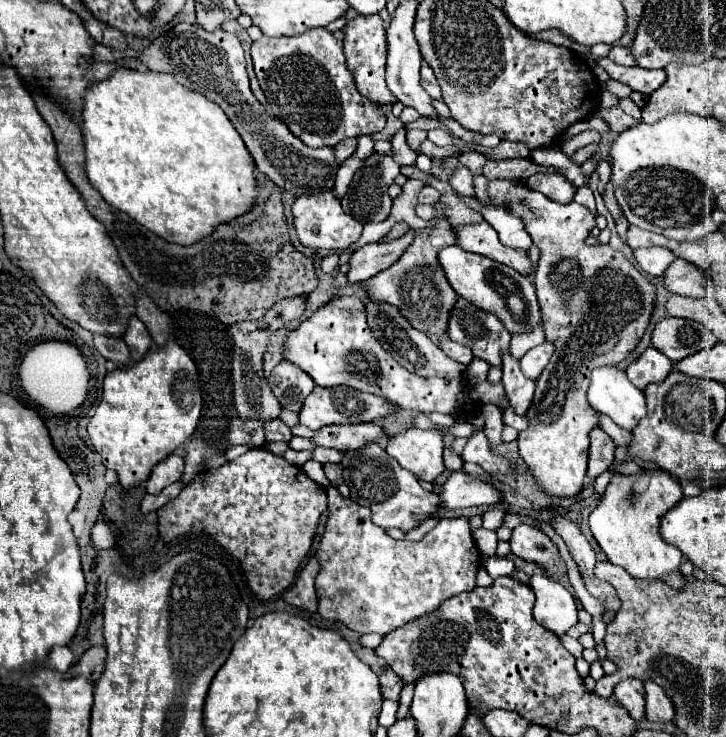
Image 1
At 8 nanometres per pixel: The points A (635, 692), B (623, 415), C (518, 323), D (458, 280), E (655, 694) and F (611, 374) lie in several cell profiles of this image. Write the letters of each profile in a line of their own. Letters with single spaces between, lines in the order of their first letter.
A
B F
C D
E

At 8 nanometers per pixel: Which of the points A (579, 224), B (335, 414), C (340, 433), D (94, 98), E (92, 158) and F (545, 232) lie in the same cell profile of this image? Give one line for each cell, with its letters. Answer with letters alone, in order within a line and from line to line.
A F
B
C
D E

